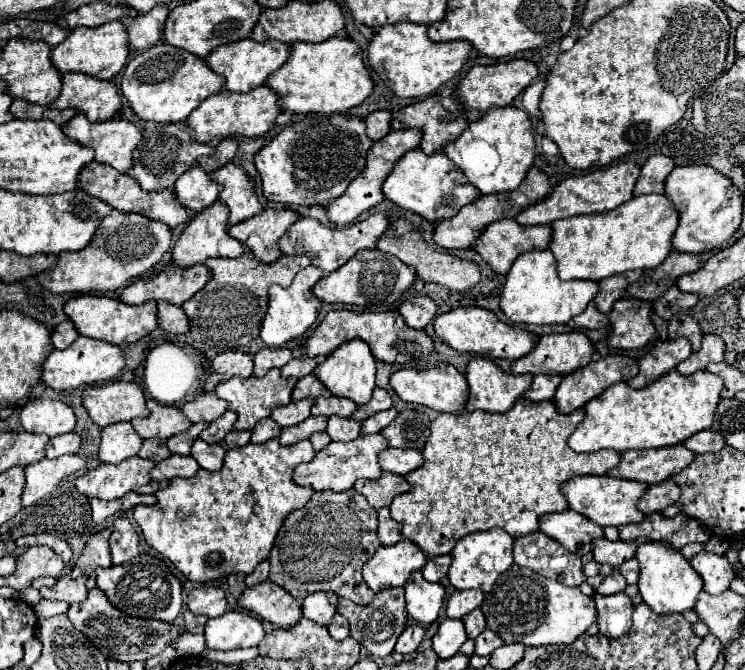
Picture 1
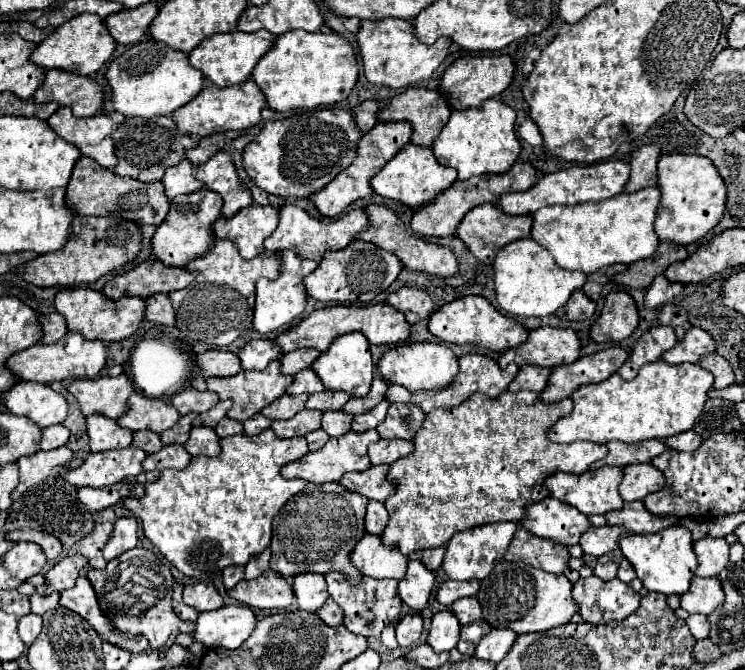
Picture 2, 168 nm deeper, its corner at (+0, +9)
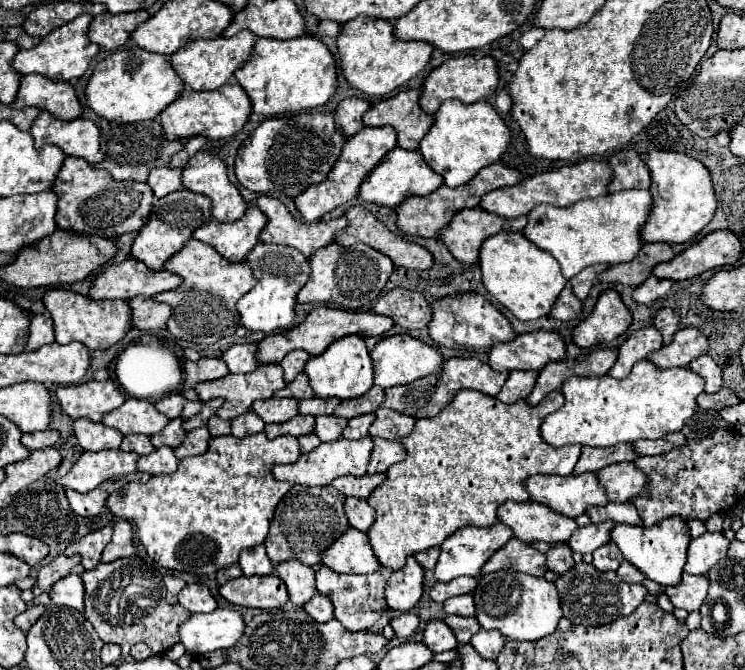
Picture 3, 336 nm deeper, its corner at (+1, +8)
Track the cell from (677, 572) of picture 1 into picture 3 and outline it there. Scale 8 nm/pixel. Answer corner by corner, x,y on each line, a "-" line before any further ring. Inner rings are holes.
679,515
663,519
653,527
643,525
615,525
611,529
611,541
619,547
623,557
647,575
647,579
657,581
661,587
677,585
681,581
683,565
687,561
687,545
691,541
687,521

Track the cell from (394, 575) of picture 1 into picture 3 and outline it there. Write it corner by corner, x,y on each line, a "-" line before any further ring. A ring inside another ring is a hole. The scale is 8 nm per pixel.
349,527
341,533
323,553
321,565
337,573
375,573
383,567
377,567
377,557
369,547
365,533

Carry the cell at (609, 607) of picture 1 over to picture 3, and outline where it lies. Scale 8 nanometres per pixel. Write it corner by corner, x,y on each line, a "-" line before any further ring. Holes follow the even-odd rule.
577,563
569,571
565,571
555,581
563,617
571,621
571,625
583,625
583,627
601,627
607,623
617,621
619,617
629,617
647,597
647,589
643,585
631,585
617,577
613,571
597,571
593,565

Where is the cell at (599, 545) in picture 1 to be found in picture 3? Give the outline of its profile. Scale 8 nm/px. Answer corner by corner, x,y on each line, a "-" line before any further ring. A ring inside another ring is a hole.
603,521
597,525
587,525
587,527
579,527
571,539
567,541
569,547
581,555
585,553
593,553
595,549
599,549
601,545
609,543
609,531
613,529
613,521

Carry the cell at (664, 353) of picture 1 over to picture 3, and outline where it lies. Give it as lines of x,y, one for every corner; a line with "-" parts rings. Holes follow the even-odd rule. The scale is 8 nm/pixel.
643,327
635,333
631,333
623,345
617,349
617,361
615,365
611,367
609,375
615,377
615,379
623,379
629,375
631,367
645,359
649,353
657,351
663,347
663,341
661,341
661,333
655,329
655,327

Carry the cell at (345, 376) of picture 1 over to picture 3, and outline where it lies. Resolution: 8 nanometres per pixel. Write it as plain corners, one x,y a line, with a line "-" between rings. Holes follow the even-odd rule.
347,335
339,341
333,341
327,351
319,357
309,357
305,365
305,373
309,375
309,385
317,397
337,397
351,399
365,395
373,387
373,361
365,347
363,337

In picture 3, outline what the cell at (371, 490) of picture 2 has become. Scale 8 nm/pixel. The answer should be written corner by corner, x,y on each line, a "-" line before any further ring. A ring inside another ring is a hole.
377,473
377,475
343,475
331,481
331,485
341,491
347,497
357,497
357,499
367,499
369,493
379,487
385,481
385,473

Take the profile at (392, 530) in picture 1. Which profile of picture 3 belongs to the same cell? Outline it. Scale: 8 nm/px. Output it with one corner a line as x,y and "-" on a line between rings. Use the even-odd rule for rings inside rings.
353,497
345,499
345,515
349,519
349,525
359,531
367,531
375,519
369,503
363,499
353,499

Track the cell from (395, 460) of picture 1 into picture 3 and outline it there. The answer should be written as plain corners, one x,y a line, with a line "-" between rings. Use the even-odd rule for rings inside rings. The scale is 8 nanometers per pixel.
373,439
373,451
371,451
371,463
367,473
385,473
393,463
401,461
405,457
405,447
399,441
385,441
385,439

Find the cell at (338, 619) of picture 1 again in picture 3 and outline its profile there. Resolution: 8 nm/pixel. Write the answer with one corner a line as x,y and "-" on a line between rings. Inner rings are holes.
313,595
305,605
303,609
317,621
325,623
329,619
333,619
333,605
329,603
329,599
325,599
323,595

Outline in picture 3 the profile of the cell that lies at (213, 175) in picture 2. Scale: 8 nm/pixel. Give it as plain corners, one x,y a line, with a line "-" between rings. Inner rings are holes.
195,153
183,167
181,183
185,189
209,197
213,203
213,217
223,223
241,219
247,209
239,189
227,177
225,163
211,153

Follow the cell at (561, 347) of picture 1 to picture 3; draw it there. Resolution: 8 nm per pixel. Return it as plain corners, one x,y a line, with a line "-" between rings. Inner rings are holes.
531,331
509,343
497,343
489,351
489,365
495,371
541,371
549,361
565,359
565,343
555,331

